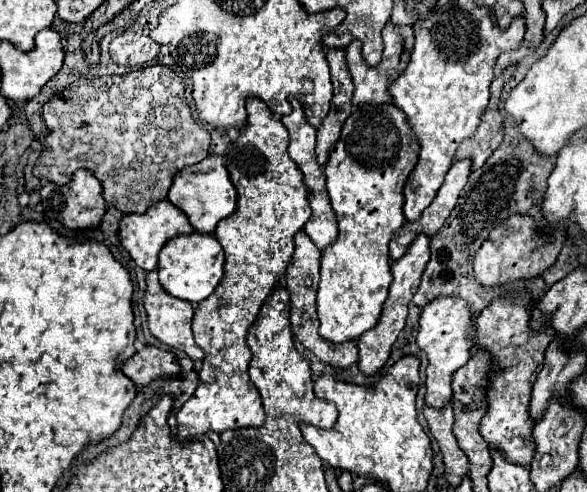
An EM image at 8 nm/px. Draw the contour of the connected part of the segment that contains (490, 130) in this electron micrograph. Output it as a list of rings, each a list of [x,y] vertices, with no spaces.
[[[513,67],[501,71],[501,75],[491,83],[491,99],[489,99],[489,107],[483,115],[481,127],[477,127],[473,139],[469,139],[469,143],[465,143],[465,147],[461,147],[461,151],[457,151],[455,161],[461,159],[471,159],[471,171],[477,171],[483,167],[483,163],[489,159],[489,155],[497,149],[497,145],[503,139],[501,133],[501,113],[499,113],[499,97],[503,91],[505,81],[513,75]]]

